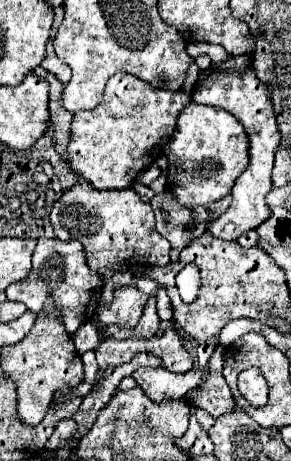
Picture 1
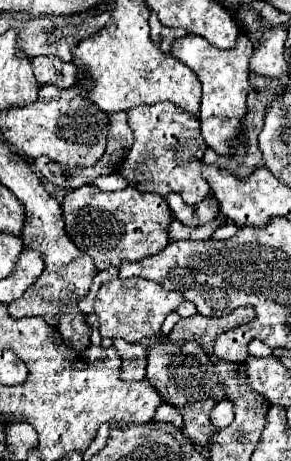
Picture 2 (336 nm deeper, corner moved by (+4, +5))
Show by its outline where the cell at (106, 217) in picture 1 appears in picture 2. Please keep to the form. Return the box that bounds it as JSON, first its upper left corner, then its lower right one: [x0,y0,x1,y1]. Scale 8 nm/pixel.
[63,186,171,270]

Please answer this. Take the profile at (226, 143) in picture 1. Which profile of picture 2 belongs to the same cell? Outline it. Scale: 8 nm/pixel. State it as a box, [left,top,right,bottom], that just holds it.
[119,102,209,206]

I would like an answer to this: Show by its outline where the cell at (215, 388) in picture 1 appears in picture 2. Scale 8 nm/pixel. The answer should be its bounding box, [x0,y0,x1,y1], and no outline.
[151,404,183,428]

